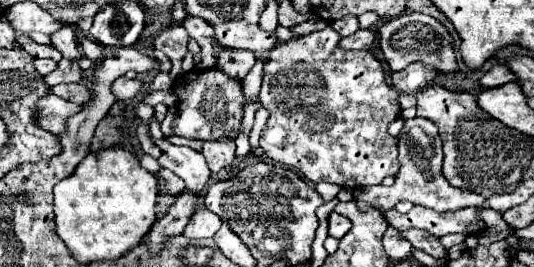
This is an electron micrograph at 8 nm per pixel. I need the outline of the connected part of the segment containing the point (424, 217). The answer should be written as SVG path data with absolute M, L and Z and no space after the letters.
M415 205L407 215L401 215L397 211L385 213L385 219L391 227L397 229L425 229L435 237L447 235L447 233L465 233L465 235L479 235L485 227L481 219L475 215L473 207L459 209L459 211L447 211L447 213L437 213L433 209Z

